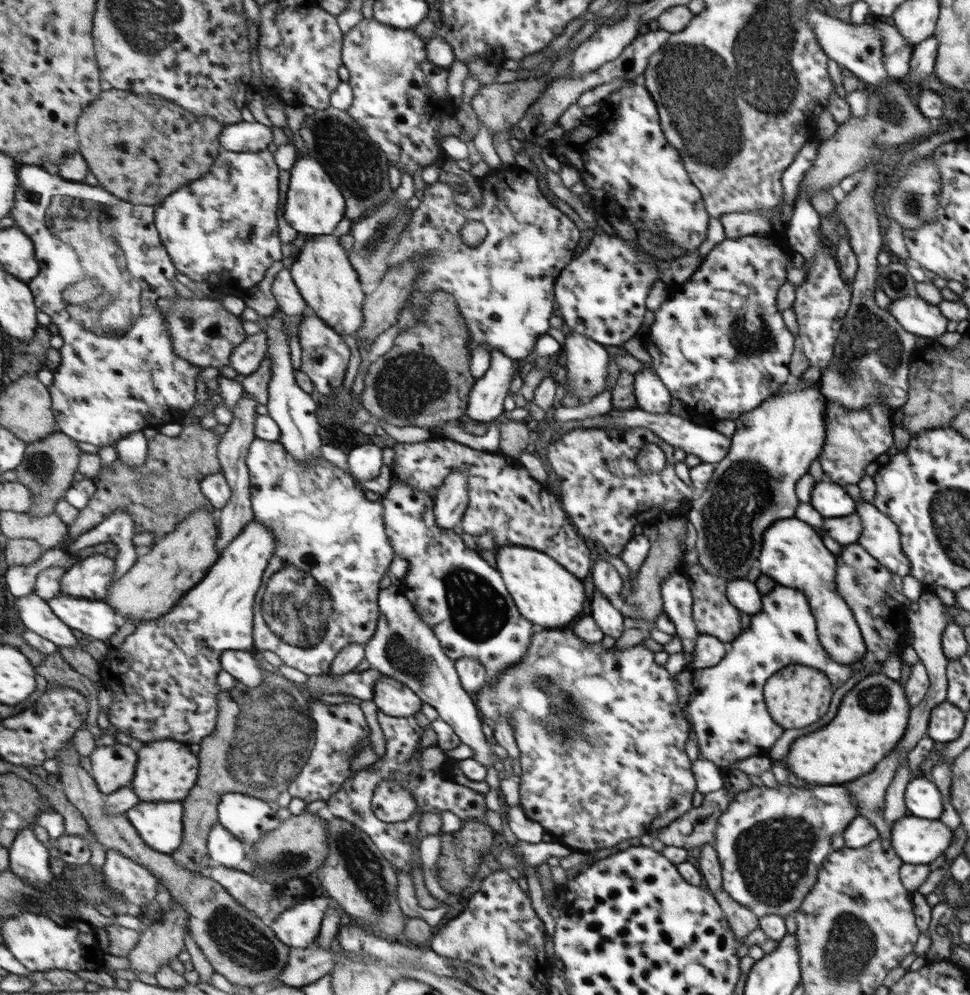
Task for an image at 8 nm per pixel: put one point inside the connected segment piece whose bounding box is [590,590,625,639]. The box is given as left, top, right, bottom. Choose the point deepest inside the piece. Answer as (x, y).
(611, 621)

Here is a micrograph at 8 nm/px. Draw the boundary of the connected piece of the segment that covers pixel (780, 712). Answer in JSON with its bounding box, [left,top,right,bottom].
[766,665,832,728]

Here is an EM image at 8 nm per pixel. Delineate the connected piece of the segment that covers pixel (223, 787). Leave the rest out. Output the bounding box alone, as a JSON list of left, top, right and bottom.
[172,650,318,873]

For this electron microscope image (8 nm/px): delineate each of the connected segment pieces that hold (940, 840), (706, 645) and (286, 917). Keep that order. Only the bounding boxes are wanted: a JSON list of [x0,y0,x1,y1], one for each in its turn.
[[891,815,952,864],[687,635,728,669],[272,896,352,949]]

